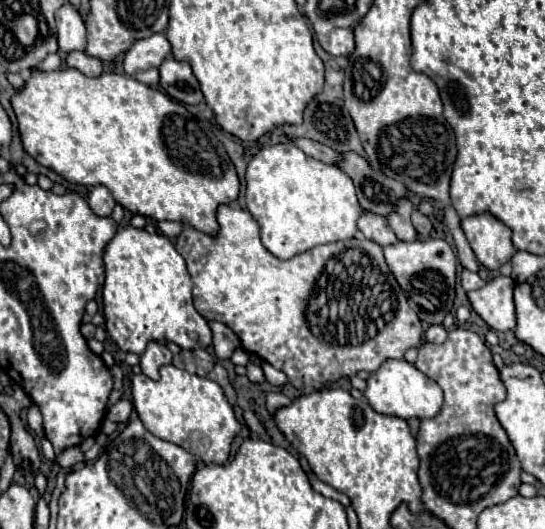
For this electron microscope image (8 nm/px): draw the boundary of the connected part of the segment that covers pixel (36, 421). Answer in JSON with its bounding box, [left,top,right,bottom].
[28,405,46,437]

